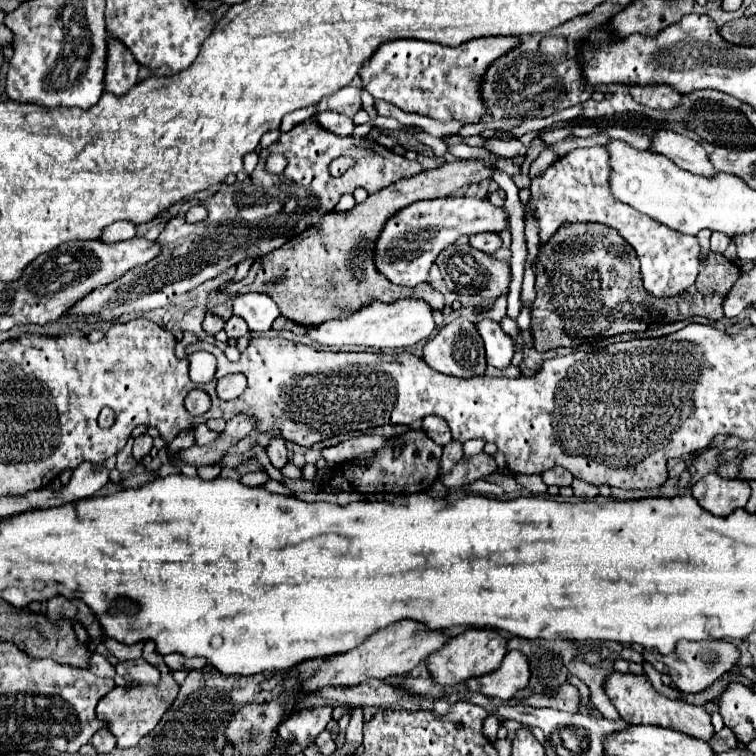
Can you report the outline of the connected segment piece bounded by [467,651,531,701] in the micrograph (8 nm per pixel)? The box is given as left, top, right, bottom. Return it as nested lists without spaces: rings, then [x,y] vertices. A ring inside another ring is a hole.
[[[509,651],[503,659],[503,665],[497,671],[477,679],[469,679],[467,687],[469,691],[477,691],[487,697],[499,697],[507,701],[513,699],[513,695],[519,689],[525,689],[529,685],[529,677],[531,669],[527,657],[521,651]]]

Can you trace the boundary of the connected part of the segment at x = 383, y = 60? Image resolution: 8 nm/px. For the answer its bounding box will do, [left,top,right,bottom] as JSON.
[359,37,517,123]

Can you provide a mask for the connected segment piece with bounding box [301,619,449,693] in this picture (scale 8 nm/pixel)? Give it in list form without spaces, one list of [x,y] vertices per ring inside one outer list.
[[[413,619],[397,621],[397,623],[389,625],[385,631],[369,635],[355,649],[325,659],[325,663],[319,667],[319,671],[303,683],[301,691],[303,693],[317,691],[325,685],[349,687],[349,685],[365,683],[369,679],[385,679],[391,675],[405,675],[411,669],[415,669],[419,665],[419,661],[427,659],[431,653],[443,649],[447,641],[449,641],[449,637],[441,629],[429,629],[425,623],[417,623]]]

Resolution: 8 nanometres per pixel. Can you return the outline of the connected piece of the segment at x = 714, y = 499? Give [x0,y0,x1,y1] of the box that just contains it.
[693,449,751,515]

